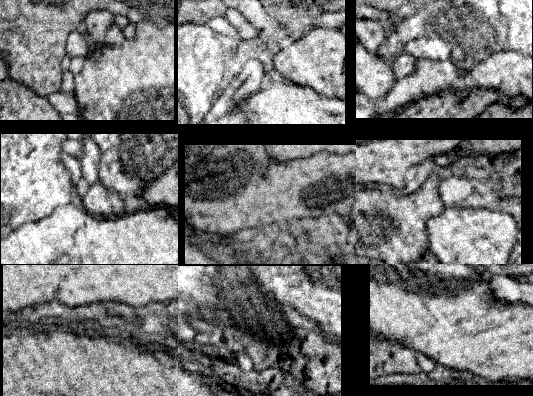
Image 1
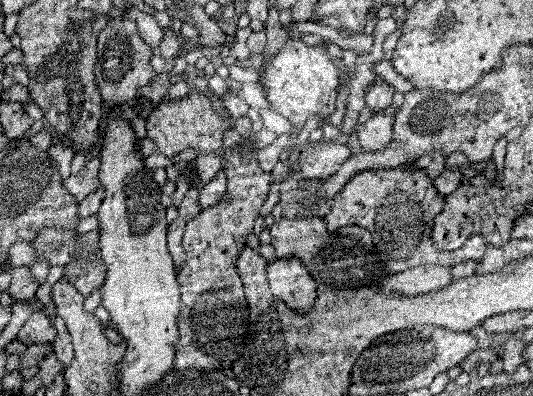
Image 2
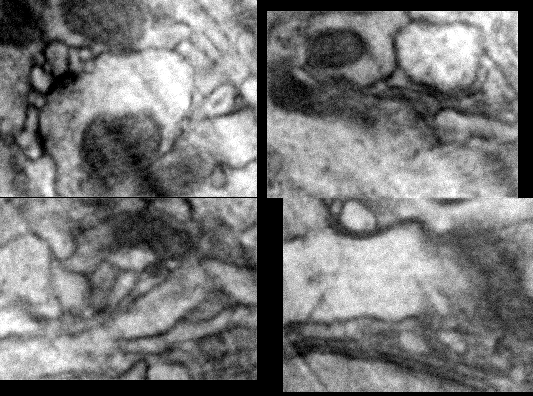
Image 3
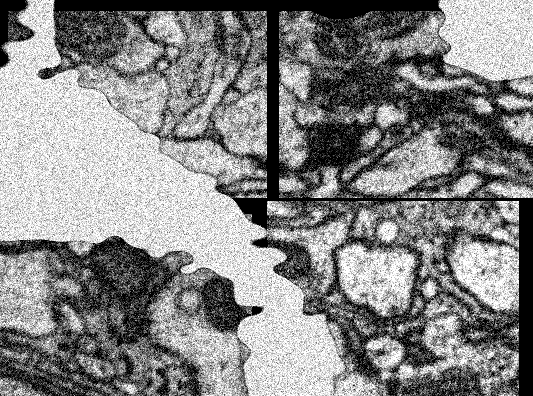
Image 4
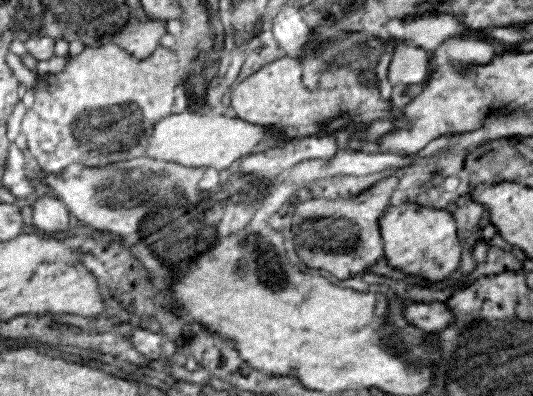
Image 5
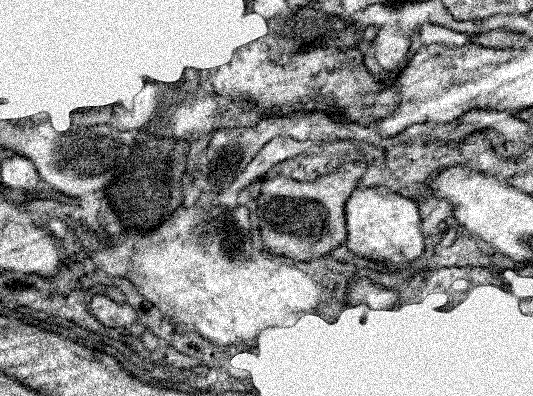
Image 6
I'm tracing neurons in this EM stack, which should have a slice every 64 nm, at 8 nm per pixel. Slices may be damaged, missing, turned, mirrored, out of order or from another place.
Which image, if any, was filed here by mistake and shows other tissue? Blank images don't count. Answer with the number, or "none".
2

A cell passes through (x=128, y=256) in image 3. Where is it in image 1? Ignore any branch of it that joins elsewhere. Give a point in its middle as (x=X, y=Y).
(x=435, y=50)

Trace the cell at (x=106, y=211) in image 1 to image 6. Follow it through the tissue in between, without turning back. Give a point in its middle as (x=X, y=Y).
(x=17, y=172)

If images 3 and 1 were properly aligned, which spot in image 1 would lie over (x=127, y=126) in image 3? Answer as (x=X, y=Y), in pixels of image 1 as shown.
(x=164, y=94)

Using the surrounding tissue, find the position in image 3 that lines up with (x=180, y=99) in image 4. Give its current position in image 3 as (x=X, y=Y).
(x=206, y=77)

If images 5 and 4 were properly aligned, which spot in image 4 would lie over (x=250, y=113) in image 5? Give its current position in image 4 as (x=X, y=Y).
(x=235, y=141)

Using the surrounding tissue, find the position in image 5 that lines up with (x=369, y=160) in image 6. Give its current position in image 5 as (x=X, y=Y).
(x=399, y=174)

